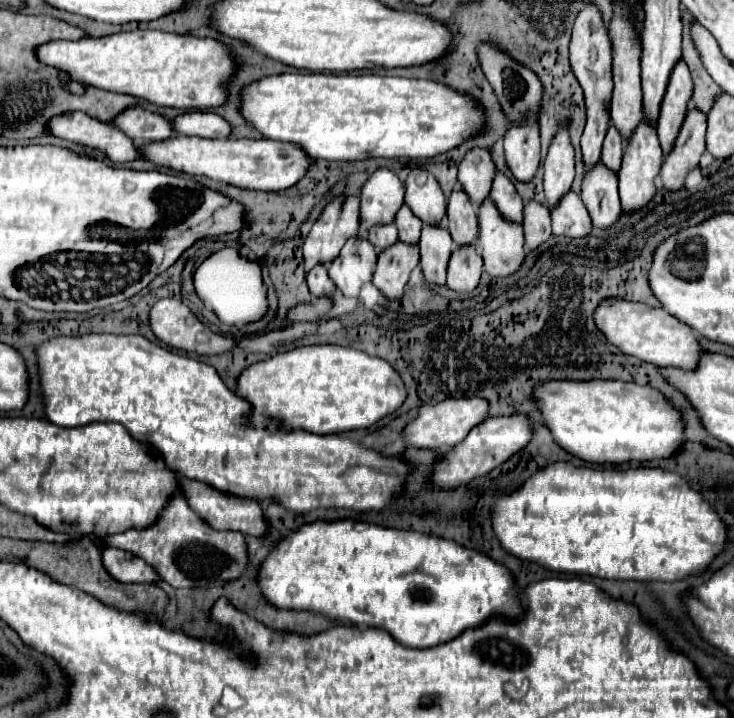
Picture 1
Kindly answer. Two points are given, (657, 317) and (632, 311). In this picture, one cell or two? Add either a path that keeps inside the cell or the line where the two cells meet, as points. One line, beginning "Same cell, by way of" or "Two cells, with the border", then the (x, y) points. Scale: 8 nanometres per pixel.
Same cell, by way of (641, 322)

